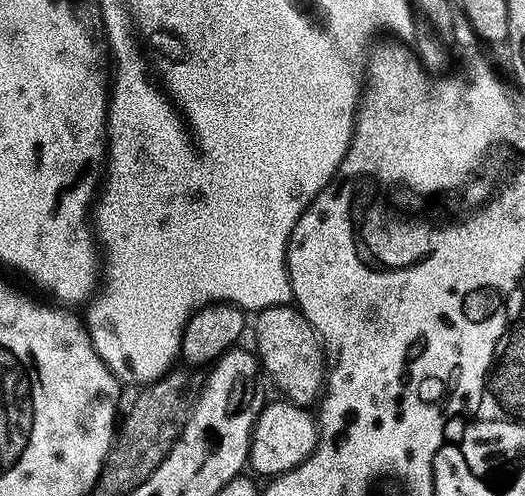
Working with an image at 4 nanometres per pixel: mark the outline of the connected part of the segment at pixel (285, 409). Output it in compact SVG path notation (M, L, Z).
M283 399L269 400L256 426L252 428L252 446L248 449L248 459L251 468L256 468L260 473L279 475L297 469L311 453L316 452L316 438L318 436L318 421L312 417L307 408L294 405L291 401Z

